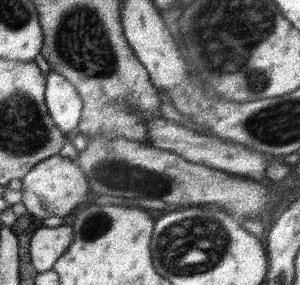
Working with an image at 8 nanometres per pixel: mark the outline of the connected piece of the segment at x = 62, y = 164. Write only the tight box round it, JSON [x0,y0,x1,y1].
[21,155,90,220]

